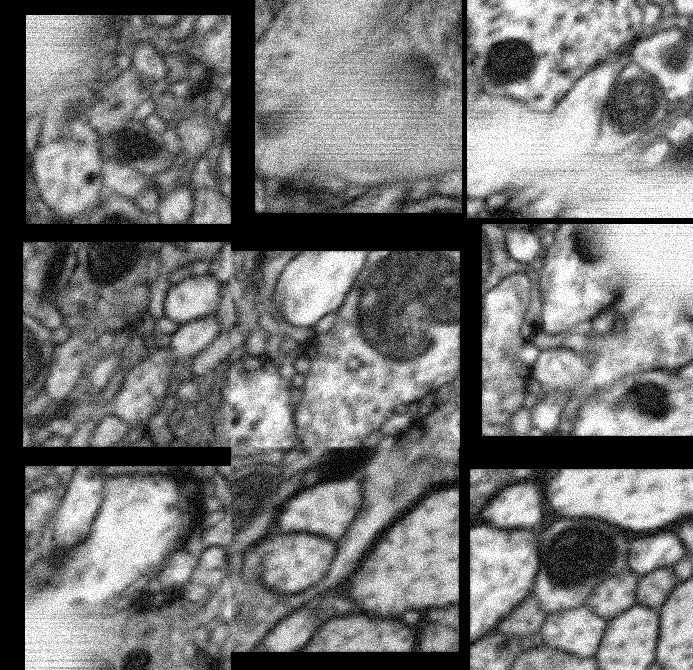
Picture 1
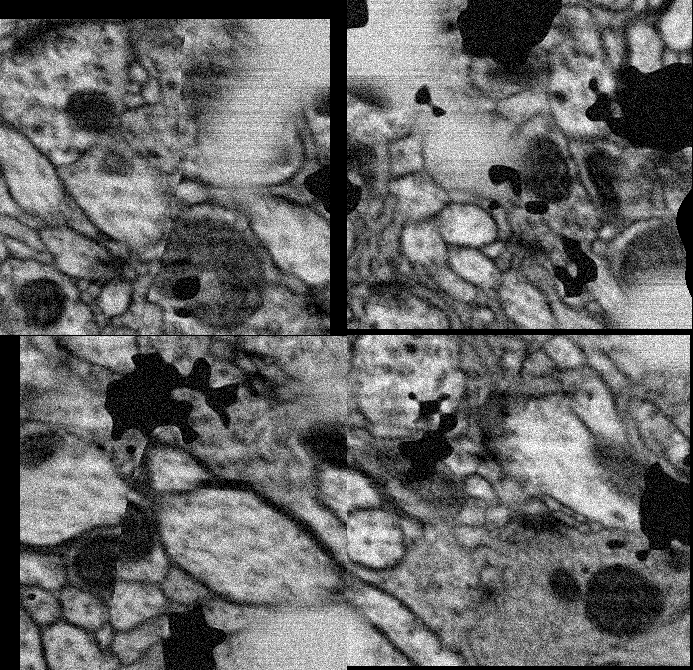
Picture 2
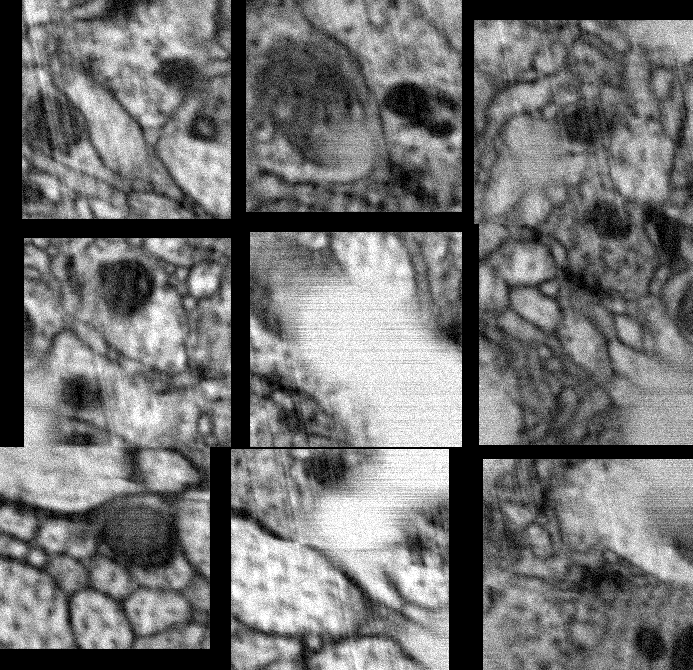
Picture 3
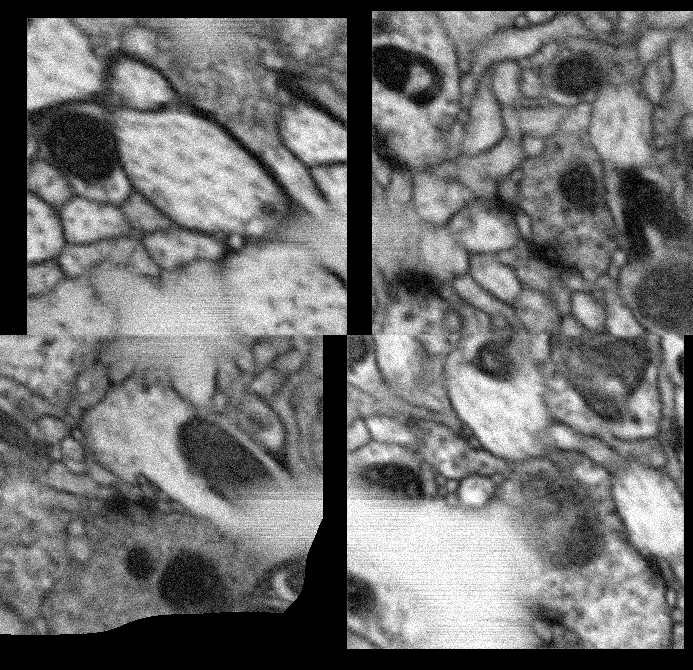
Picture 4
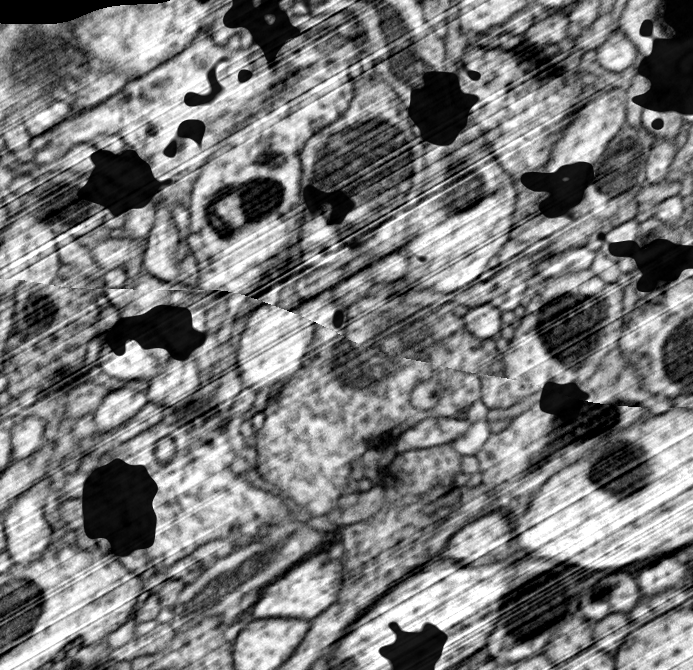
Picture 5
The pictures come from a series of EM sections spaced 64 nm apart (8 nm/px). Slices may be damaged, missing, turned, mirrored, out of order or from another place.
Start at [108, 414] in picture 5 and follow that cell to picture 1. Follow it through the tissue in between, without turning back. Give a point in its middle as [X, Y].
[187, 340]

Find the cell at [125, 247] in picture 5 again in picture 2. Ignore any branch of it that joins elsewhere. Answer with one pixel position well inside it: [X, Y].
[517, 109]

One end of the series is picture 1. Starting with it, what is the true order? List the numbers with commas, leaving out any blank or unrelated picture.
1, 2, 3, 4, 5

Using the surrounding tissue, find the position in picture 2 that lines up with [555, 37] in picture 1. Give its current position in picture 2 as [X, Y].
[42, 93]

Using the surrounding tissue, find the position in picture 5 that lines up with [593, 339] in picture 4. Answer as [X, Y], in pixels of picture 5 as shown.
[368, 169]

